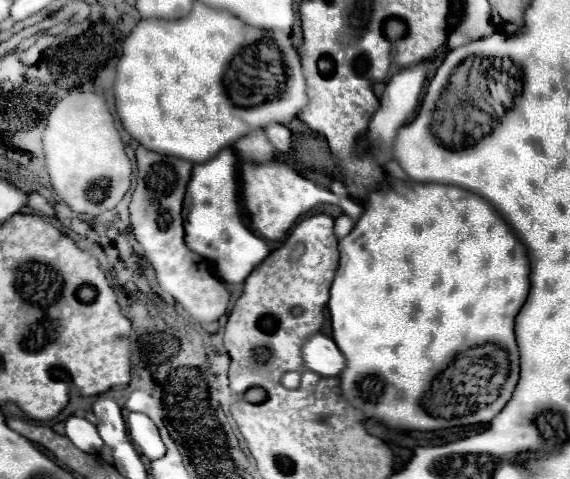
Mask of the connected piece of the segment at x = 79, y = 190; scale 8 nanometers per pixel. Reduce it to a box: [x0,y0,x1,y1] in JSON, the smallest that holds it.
[43,90,131,216]

